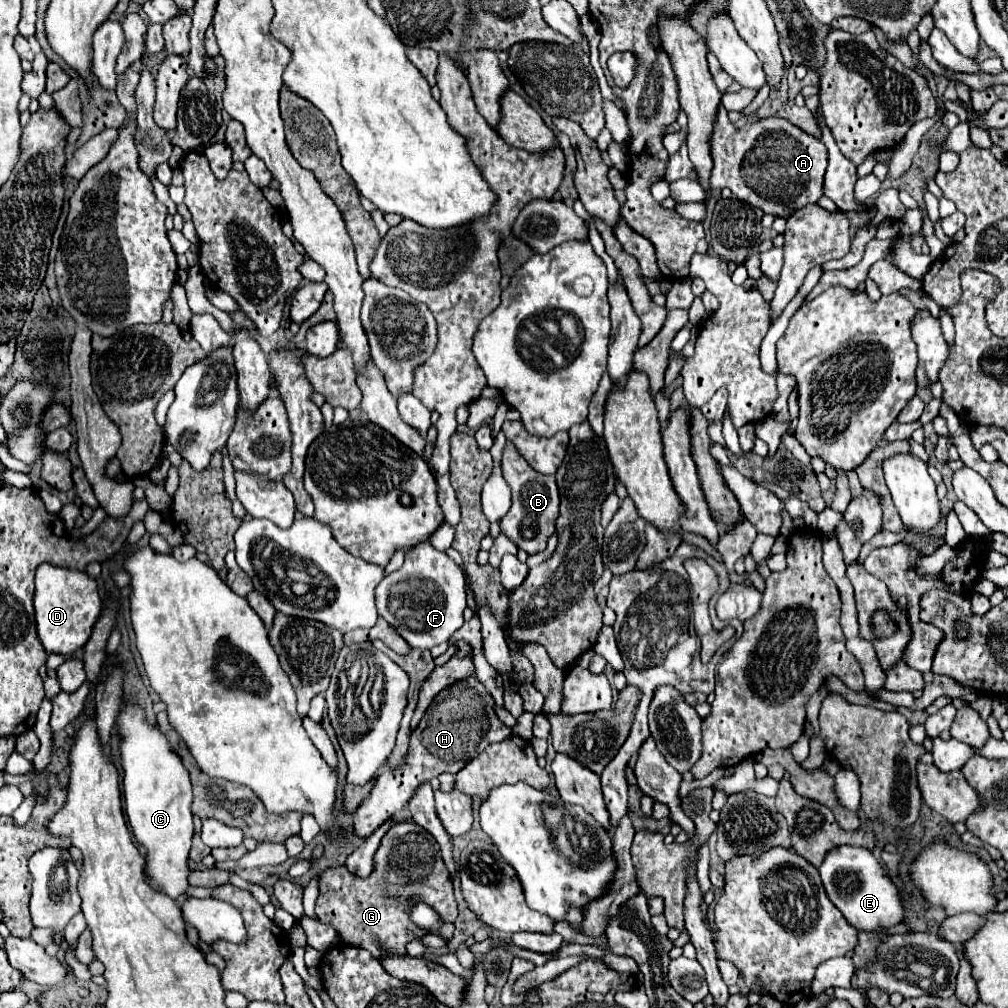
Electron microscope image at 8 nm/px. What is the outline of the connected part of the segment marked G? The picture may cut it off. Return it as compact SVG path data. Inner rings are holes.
M413 821L395 823L385 833L379 849L375 851L373 871L367 879L349 873L345 865L329 867L321 873L319 889L321 893L315 907L319 921L335 927L337 935L345 943L367 949L375 959L381 959L383 955L407 955L405 945L427 935L425 929L417 929L417 925L409 921L405 905L401 905L401 901L393 901L393 897L425 901L437 911L441 921L453 923L457 919L453 883L449 869L445 869L439 845L433 841L433 835L425 833L425 829ZM385 893L389 893L389 897L385 897Z

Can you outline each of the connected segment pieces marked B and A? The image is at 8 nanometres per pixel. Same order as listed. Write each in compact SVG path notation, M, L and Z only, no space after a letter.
M507 441L503 451L503 475L513 491L513 505L501 519L501 533L505 533L519 549L535 555L547 547L547 539L555 533L555 521L559 517L559 489L553 475L537 475L533 467L517 453L515 445Z
M721 107L717 113L715 129L711 135L711 155L713 155L713 171L711 171L711 187L729 187L733 195L753 207L759 207L765 213L781 217L783 213L793 213L797 207L805 207L809 203L817 203L823 197L823 175L825 175L825 145L797 129L785 119L761 119L757 123L747 123L743 127L735 127L727 119L727 111Z

